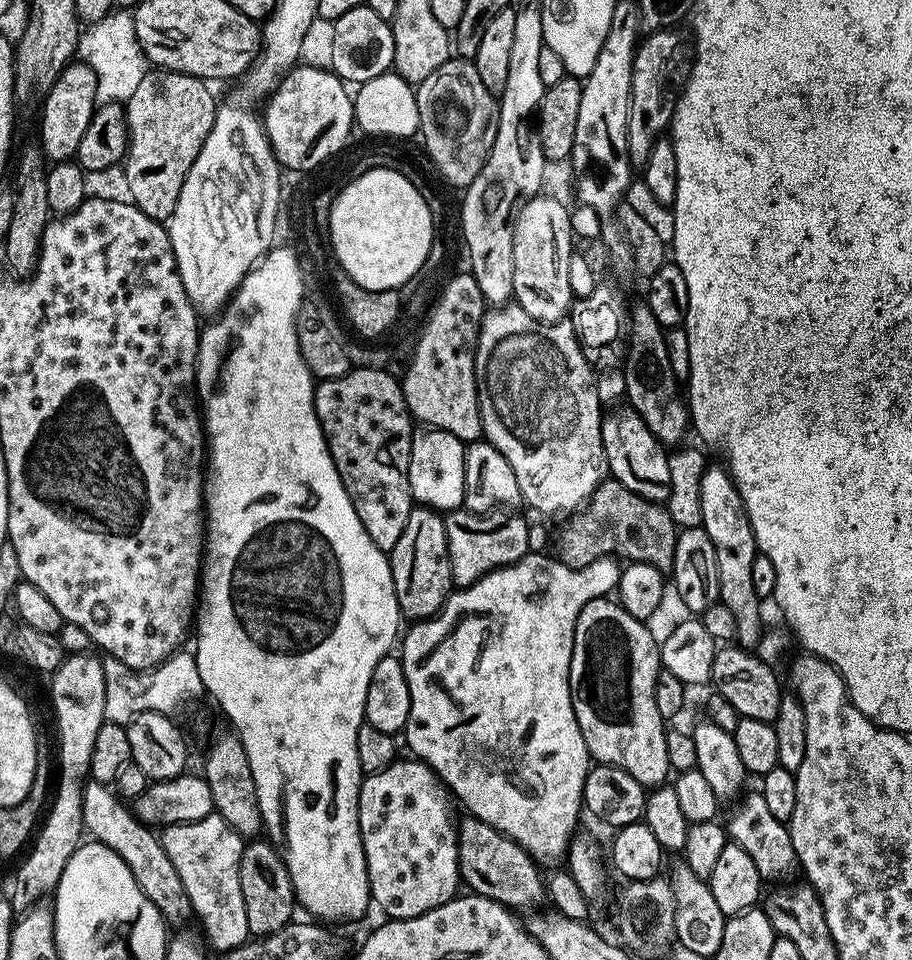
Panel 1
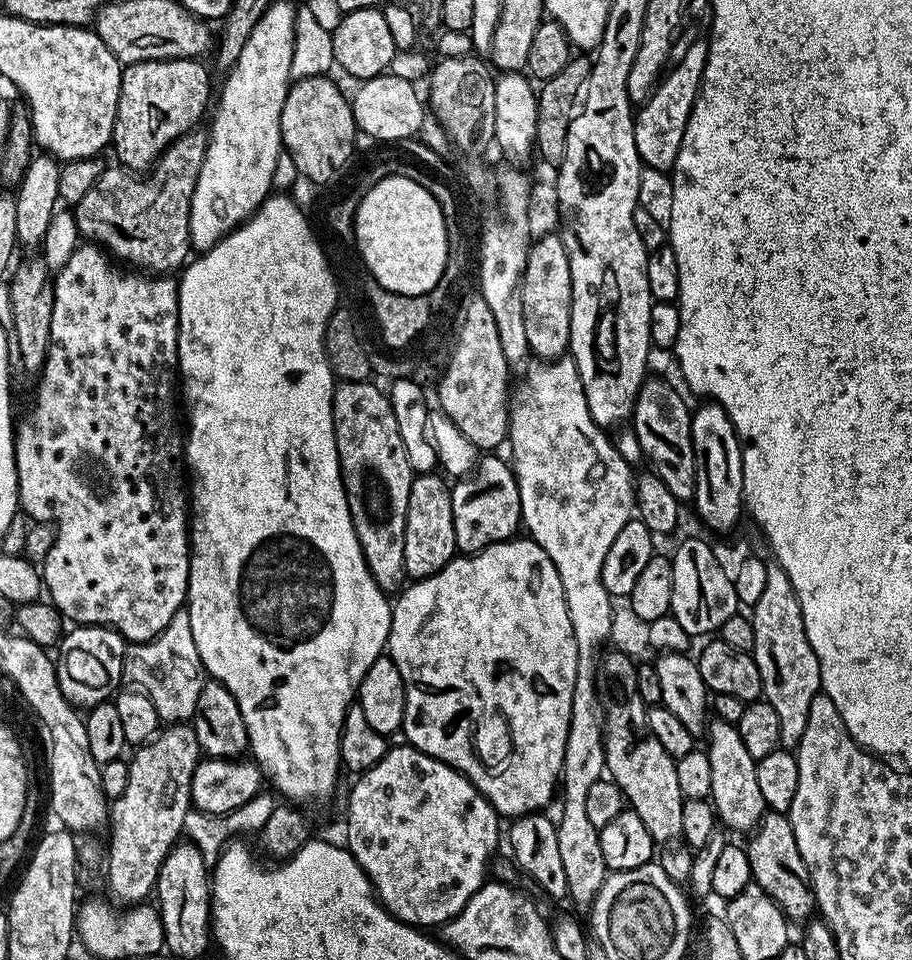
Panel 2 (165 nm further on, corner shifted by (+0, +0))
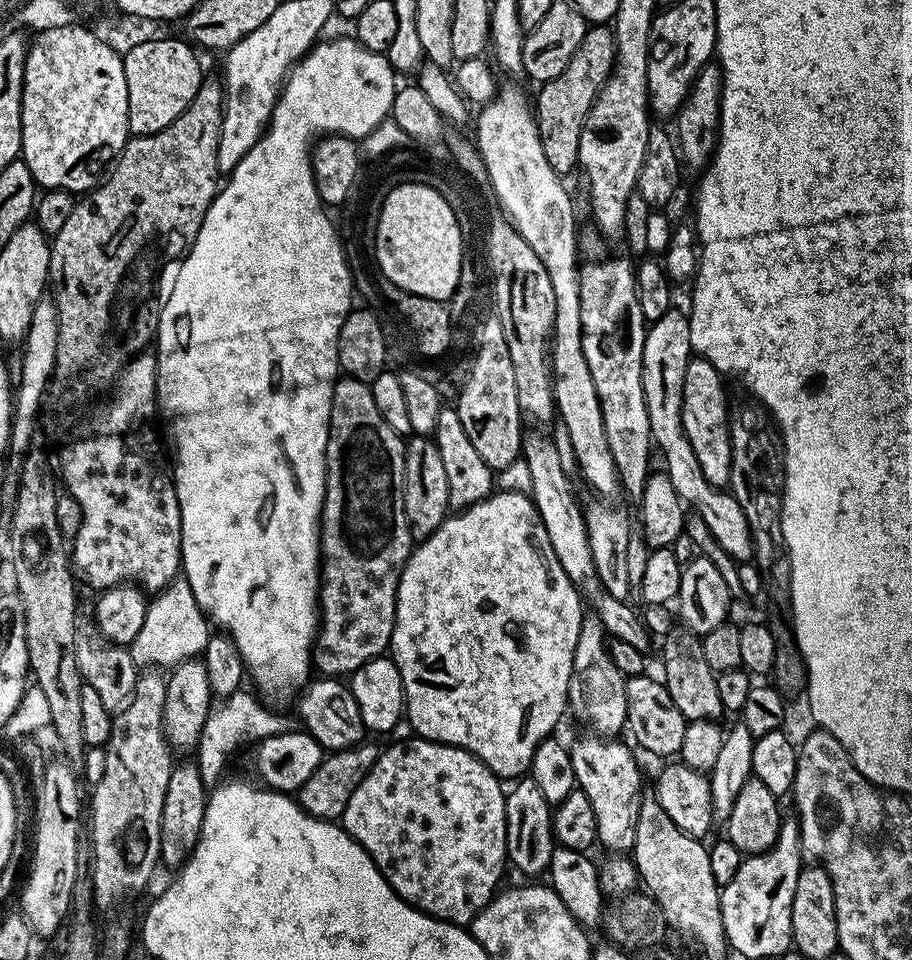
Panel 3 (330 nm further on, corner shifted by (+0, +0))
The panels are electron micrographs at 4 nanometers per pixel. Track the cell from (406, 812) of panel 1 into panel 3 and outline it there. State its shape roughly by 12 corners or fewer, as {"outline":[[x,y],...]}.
{"outline":[[465,748],[381,751],[342,827],[407,904],[468,926],[506,792]]}

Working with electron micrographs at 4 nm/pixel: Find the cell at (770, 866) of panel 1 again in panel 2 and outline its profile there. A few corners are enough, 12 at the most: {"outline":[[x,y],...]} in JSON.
{"outline":[[709,719],[710,803],[729,833],[748,834],[766,811],[734,724]]}

